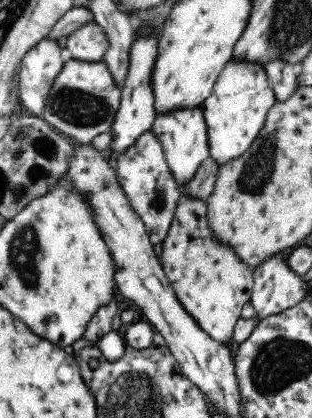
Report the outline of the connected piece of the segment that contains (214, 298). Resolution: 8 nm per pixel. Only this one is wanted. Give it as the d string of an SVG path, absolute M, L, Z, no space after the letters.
M188 183L179 185L180 199L168 235L158 247L159 260L180 303L196 319L200 328L214 339L228 343L241 318L243 305L251 301L253 269L239 257L232 245L222 242L215 235L209 225L207 199L189 194Z

